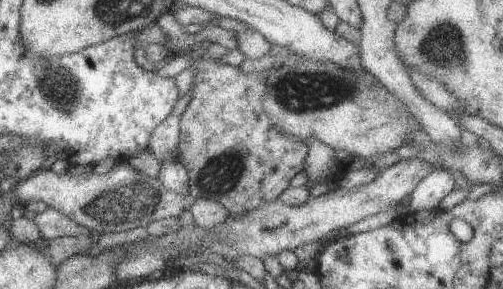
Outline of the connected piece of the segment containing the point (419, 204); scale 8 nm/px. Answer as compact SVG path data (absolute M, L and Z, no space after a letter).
M438 168L430 172L408 195L406 200L408 213L437 209L440 200L447 196L454 186L452 173L446 169Z

